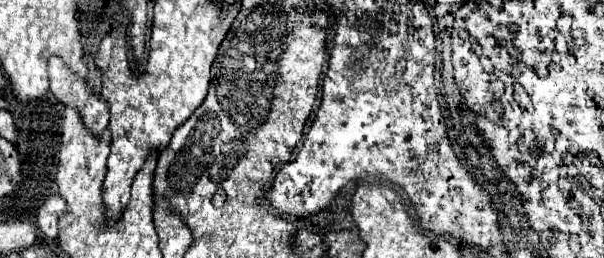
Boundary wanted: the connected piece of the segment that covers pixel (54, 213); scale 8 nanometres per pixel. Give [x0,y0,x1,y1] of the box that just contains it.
[38,195,66,239]

